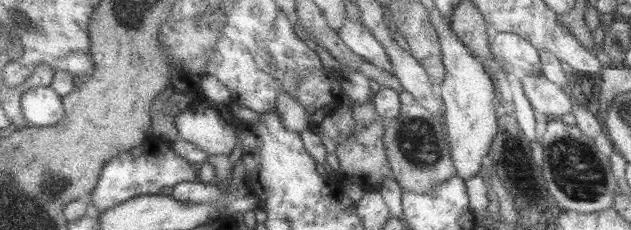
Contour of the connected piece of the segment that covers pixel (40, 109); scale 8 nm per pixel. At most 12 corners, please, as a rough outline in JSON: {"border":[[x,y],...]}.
{"border":[[51,85],[27,89],[22,109],[40,128],[61,122],[64,98]]}

